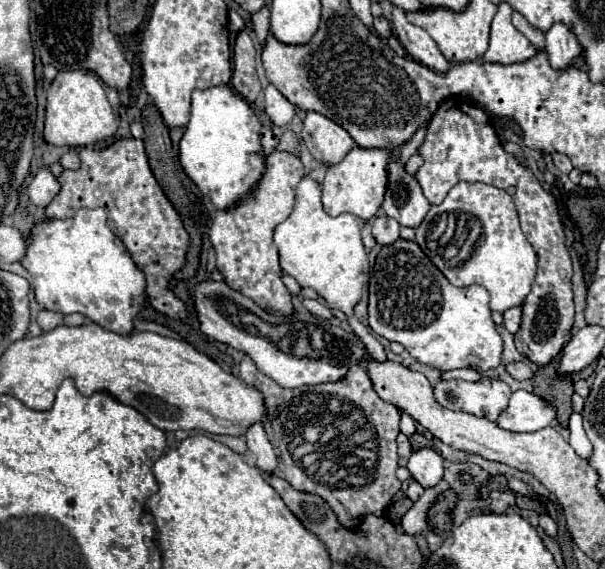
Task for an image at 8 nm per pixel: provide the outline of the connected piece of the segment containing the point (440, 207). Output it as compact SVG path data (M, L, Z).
M459 182L449 190L449 194L441 204L431 206L421 226L415 228L415 242L421 246L423 252L427 252L427 246L423 244L427 244L425 236L427 236L427 226L431 226L431 218L435 218L435 214L457 211L473 214L479 218L479 222L483 224L481 238L477 242L475 254L463 266L449 268L445 262L439 262L439 270L443 270L447 278L451 278L453 286L481 284L483 288L487 288L487 292L491 294L491 310L505 312L511 306L521 306L525 302L523 298L527 298L531 290L531 282L537 272L537 254L519 228L519 216L517 216L513 198L507 194L507 190L501 190L495 186L487 186L481 182L475 182L475 184Z

